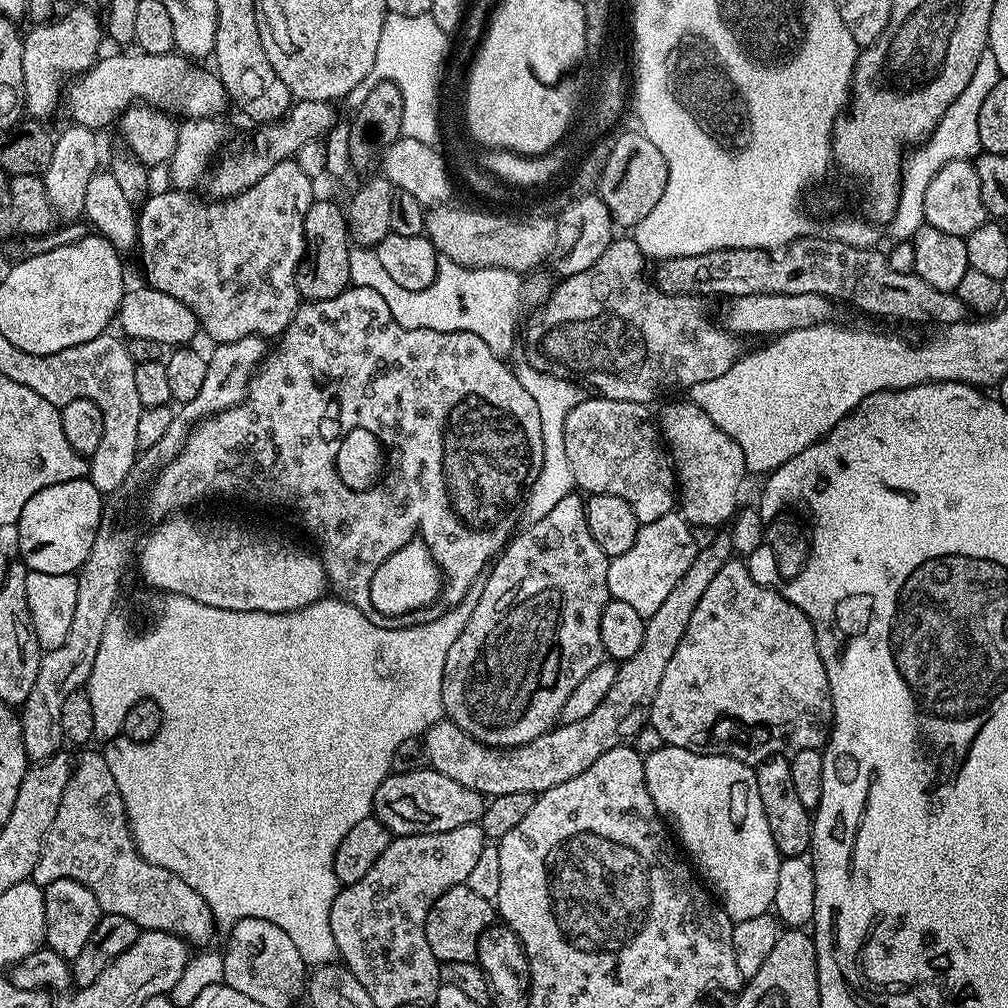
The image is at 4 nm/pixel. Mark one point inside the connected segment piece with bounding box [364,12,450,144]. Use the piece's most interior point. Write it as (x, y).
(406, 38)

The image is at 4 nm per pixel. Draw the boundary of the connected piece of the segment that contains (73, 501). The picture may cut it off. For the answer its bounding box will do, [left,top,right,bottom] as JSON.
[14,478,105,574]

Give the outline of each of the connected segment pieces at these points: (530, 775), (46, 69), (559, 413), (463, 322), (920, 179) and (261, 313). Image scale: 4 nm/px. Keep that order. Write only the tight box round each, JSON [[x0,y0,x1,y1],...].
[[422,530,733,798],[22,8,102,122],[515,366,578,525],[351,257,523,358],[890,52,1002,241],[136,159,314,345]]

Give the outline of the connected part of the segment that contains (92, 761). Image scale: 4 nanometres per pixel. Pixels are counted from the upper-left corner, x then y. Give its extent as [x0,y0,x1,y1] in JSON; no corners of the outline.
[30,751,218,946]

